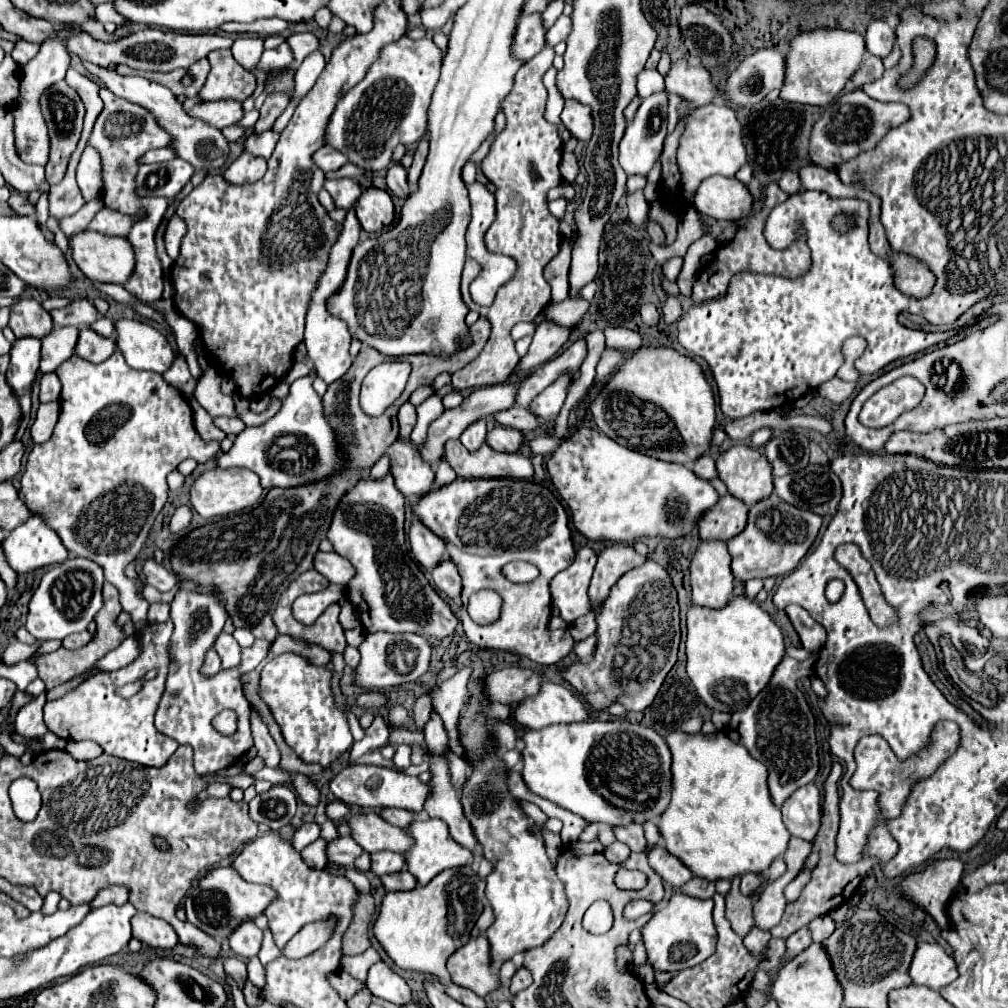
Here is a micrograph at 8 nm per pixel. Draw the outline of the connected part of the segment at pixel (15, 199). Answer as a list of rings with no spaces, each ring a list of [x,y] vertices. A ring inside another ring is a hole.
[[[13,193],[9,197],[9,205],[17,215],[33,215],[35,213],[35,205],[31,205],[27,201],[27,195],[23,195],[23,193]]]

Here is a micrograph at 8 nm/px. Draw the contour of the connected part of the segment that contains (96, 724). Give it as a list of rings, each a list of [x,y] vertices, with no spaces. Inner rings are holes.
[[[171,621],[145,627],[137,635],[137,639],[141,641],[141,647],[143,647],[137,661],[133,661],[125,669],[117,669],[111,673],[99,673],[99,675],[87,679],[85,683],[81,683],[75,691],[67,693],[65,697],[61,697],[57,701],[47,701],[45,709],[43,709],[47,729],[61,739],[71,739],[71,741],[91,739],[91,741],[99,743],[105,753],[127,759],[127,761],[141,763],[145,767],[167,765],[169,757],[175,753],[179,743],[173,741],[171,737],[165,737],[163,733],[157,733],[157,729],[153,725],[153,715],[165,693],[171,633],[173,633]],[[149,669],[159,671],[157,677],[153,679],[153,685],[151,685],[151,681],[143,683],[141,689],[129,699],[123,699],[117,695],[119,687],[133,683],[133,681],[141,681]]]

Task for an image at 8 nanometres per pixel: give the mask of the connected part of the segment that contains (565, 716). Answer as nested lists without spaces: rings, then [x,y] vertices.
[[[545,683],[537,697],[517,705],[515,719],[527,729],[543,729],[557,723],[589,721],[591,713],[589,707],[569,689],[555,683]]]

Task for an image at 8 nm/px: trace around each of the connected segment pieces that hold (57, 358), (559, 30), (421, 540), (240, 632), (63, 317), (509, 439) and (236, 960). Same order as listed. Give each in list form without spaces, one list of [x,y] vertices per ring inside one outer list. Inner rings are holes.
[[[55,327],[45,341],[41,341],[41,373],[53,373],[61,363],[75,355],[77,329]]]
[[[561,15],[555,25],[547,31],[547,45],[557,45],[559,41],[565,41],[567,35],[571,33],[571,19],[567,15]]]
[[[417,517],[413,519],[409,541],[411,541],[411,553],[427,571],[437,567],[447,557],[445,541],[441,541],[435,533],[429,533],[429,529],[425,529],[421,521],[417,521]]]
[[[237,627],[237,629],[233,631],[233,637],[235,637],[235,641],[237,641],[241,647],[251,647],[253,641],[255,641],[253,633],[251,633],[249,629],[243,629],[243,627]]]
[[[77,299],[73,301],[73,305],[65,309],[49,311],[49,315],[53,317],[55,325],[69,325],[69,327],[81,327],[81,325],[89,327],[99,317],[97,309],[89,299]]]
[[[497,427],[487,433],[487,441],[489,445],[493,445],[493,449],[505,451],[505,453],[517,453],[525,443],[525,435],[517,429]]]
[[[229,957],[229,959],[223,961],[223,965],[225,965],[225,971],[231,973],[239,985],[243,985],[245,975],[247,975],[247,965],[245,965],[245,961],[243,961],[241,957]]]

